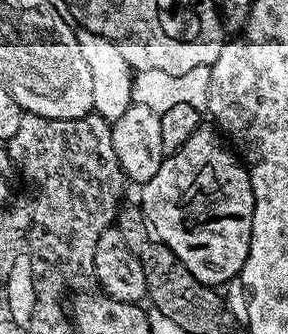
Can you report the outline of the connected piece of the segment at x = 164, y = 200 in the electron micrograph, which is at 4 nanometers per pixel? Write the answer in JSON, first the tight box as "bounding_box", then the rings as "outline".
{"bounding_box":[140,126,254,288],"outline":[[[199,126],[175,154],[163,157],[160,172],[141,190],[140,209],[154,236],[176,252],[196,280],[222,288],[225,282],[241,275],[252,236],[254,197],[250,171],[217,129]]]}

